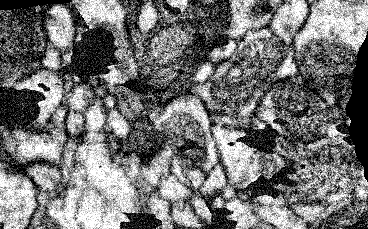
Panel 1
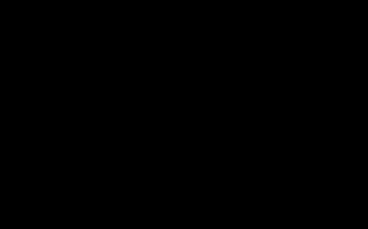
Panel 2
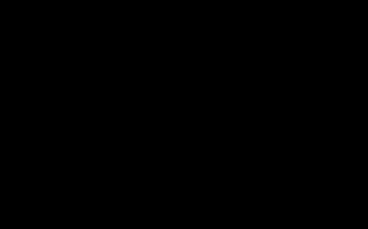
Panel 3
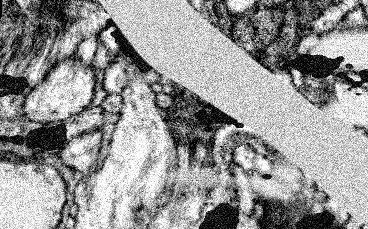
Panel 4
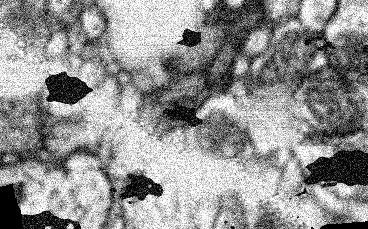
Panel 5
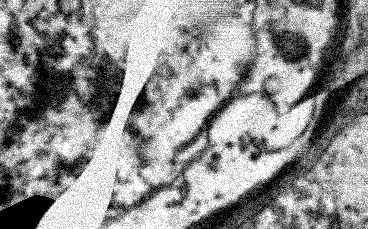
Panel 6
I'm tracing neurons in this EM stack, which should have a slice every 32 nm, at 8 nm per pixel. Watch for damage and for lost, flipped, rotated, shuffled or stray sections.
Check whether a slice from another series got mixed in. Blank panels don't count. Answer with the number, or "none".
6

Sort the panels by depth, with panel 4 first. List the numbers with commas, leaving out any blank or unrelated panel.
4, 5, 1

